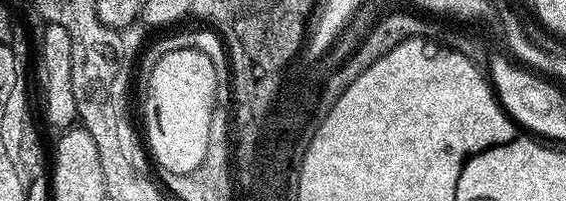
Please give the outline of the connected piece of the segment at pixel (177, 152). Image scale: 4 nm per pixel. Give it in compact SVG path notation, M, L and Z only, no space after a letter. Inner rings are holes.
M170 50L157 60L146 82L146 107L142 110L142 122L146 125L144 142L149 157L155 163L158 161L166 174L187 174L197 168L200 160L204 160L204 152L208 152L208 127L216 100L216 71L212 68L212 60L199 50Z

